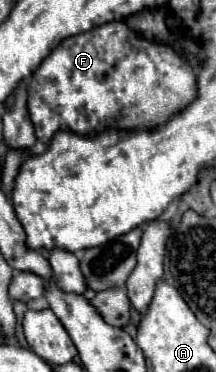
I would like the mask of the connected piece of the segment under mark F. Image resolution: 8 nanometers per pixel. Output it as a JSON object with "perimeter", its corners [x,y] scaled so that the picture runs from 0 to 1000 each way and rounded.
{"perimeter":[[[519,56],[417,78],[407,89],[296,105],[157,191],[120,239],[130,304],[157,331],[167,368],[222,390],[278,347],[333,347],[343,358],[454,358],[491,341],[648,347],[741,336],[741,325],[769,325],[796,304],[815,304],[815,293],[852,293],[852,282],[907,261],[907,202],[880,169],[852,164],[787,121],[685,110],[630,94],[574,56]]]}

